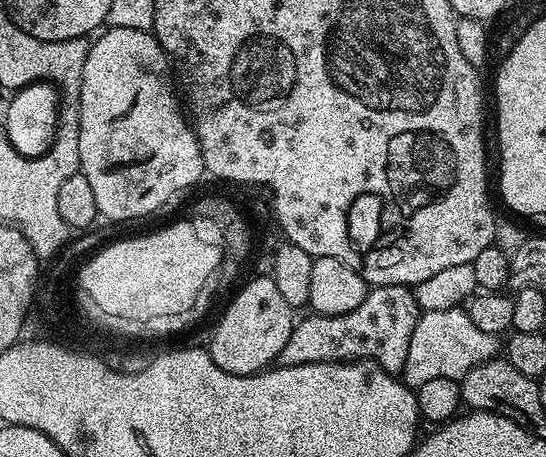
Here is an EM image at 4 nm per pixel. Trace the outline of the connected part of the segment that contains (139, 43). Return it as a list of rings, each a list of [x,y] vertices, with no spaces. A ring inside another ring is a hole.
[[[107,26],[98,36],[98,40],[90,43],[80,81],[80,174],[88,177],[92,197],[96,197],[96,209],[103,220],[138,219],[160,210],[173,195],[180,194],[204,175],[202,149],[184,114],[172,78],[170,57],[153,34],[131,27]]]

